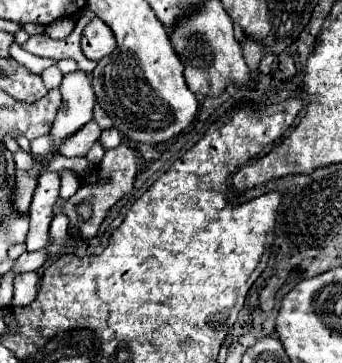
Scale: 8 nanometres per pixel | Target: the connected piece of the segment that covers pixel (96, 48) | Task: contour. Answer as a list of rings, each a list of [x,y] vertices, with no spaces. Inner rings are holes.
[[[94,19],[86,25],[86,29],[82,33],[82,51],[88,59],[100,61],[102,57],[110,55],[114,51],[114,47],[116,47],[114,35],[104,21]]]

